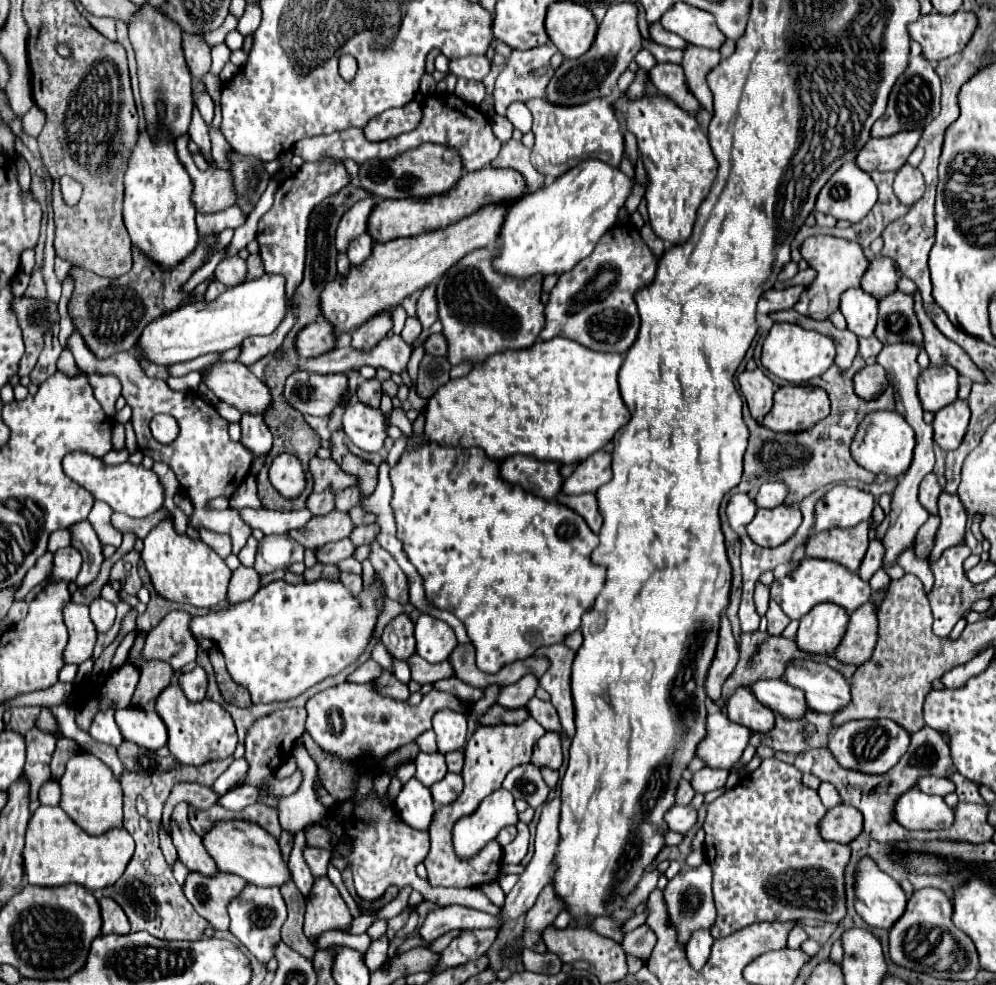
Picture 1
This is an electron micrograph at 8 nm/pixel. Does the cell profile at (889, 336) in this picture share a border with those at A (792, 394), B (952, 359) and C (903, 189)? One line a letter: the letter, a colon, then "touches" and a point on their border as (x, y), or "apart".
A: apart
B: touches (919, 322)
C: apart

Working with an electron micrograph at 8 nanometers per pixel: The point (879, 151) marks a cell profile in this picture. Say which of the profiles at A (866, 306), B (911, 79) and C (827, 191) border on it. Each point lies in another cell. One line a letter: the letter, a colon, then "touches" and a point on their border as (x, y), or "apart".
A: apart
B: touches (895, 133)
C: touches (861, 168)

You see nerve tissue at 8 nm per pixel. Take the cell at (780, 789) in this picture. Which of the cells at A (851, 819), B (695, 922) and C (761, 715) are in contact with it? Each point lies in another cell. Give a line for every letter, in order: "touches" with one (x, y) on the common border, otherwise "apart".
A: touches (823, 837)
B: touches (712, 894)
C: apart

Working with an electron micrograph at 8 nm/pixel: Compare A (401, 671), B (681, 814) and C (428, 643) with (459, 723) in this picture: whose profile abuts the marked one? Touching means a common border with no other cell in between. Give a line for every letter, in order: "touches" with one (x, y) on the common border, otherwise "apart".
A: apart
B: apart
C: apart

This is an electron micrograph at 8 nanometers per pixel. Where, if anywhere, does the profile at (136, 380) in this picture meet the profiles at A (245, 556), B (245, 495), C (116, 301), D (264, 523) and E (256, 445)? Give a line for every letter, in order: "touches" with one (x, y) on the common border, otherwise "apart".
A: touches (243, 545)
B: touches (239, 485)
C: touches (93, 352)
D: touches (243, 520)
E: touches (247, 447)

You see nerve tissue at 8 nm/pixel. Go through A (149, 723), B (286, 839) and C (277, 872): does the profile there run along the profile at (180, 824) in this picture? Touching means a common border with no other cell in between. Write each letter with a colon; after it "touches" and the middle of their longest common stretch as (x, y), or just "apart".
A: apart
B: apart
C: touches (208, 853)

